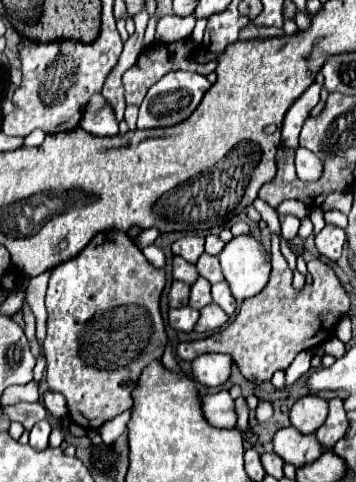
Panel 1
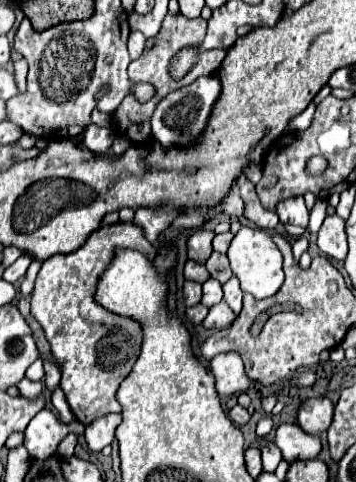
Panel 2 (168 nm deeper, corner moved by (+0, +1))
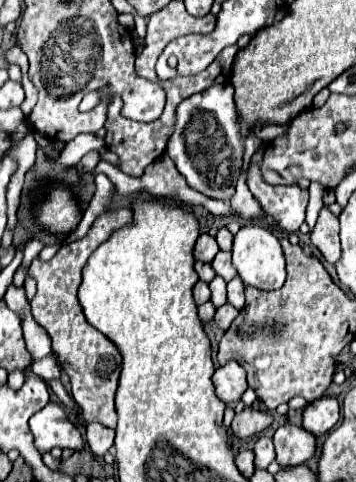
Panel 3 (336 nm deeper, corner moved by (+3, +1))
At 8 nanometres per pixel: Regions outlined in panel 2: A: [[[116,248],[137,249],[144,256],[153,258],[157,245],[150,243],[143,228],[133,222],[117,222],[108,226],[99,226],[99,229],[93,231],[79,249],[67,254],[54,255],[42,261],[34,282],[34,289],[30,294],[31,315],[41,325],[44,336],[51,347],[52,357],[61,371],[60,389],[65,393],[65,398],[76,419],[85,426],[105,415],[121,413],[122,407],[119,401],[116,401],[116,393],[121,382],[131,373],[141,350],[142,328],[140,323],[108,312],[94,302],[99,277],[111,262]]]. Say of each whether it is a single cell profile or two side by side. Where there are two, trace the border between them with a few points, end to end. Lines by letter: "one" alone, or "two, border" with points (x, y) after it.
A: one

